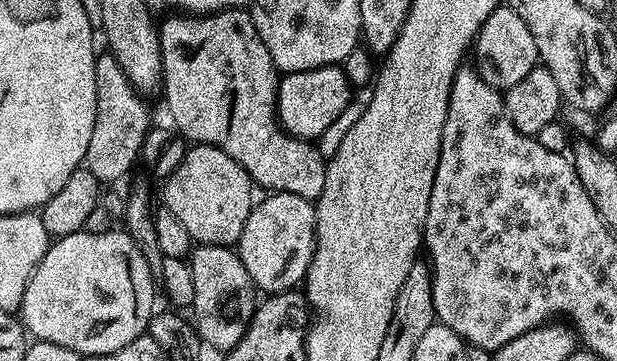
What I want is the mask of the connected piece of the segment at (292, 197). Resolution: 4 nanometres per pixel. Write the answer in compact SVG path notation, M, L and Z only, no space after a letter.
M273 190L266 196L269 196L266 200L258 199L254 203L235 248L243 266L247 266L247 274L253 276L254 285L262 293L281 294L286 291L284 288L293 288L296 284L298 287L309 272L309 263L317 250L317 209L314 201L308 200L308 195L300 192Z

